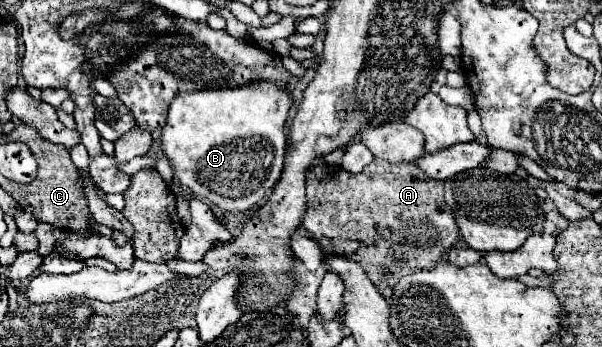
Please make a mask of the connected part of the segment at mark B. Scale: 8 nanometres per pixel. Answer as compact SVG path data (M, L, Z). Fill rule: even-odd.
M249 83L247 87L233 87L233 89L203 89L203 91L193 91L193 93L183 93L177 95L169 107L169 117L167 117L167 125L163 127L163 155L167 155L167 159L173 165L173 173L179 179L181 187L185 191L189 191L193 197L205 201L207 205L215 205L221 211L231 211L231 213L243 213L253 209L255 205L259 205L275 187L281 169L283 169L283 159L285 159L285 147L287 147L287 137L285 137L285 121L289 117L289 109L293 105L293 95L289 89L279 89L273 83Z

